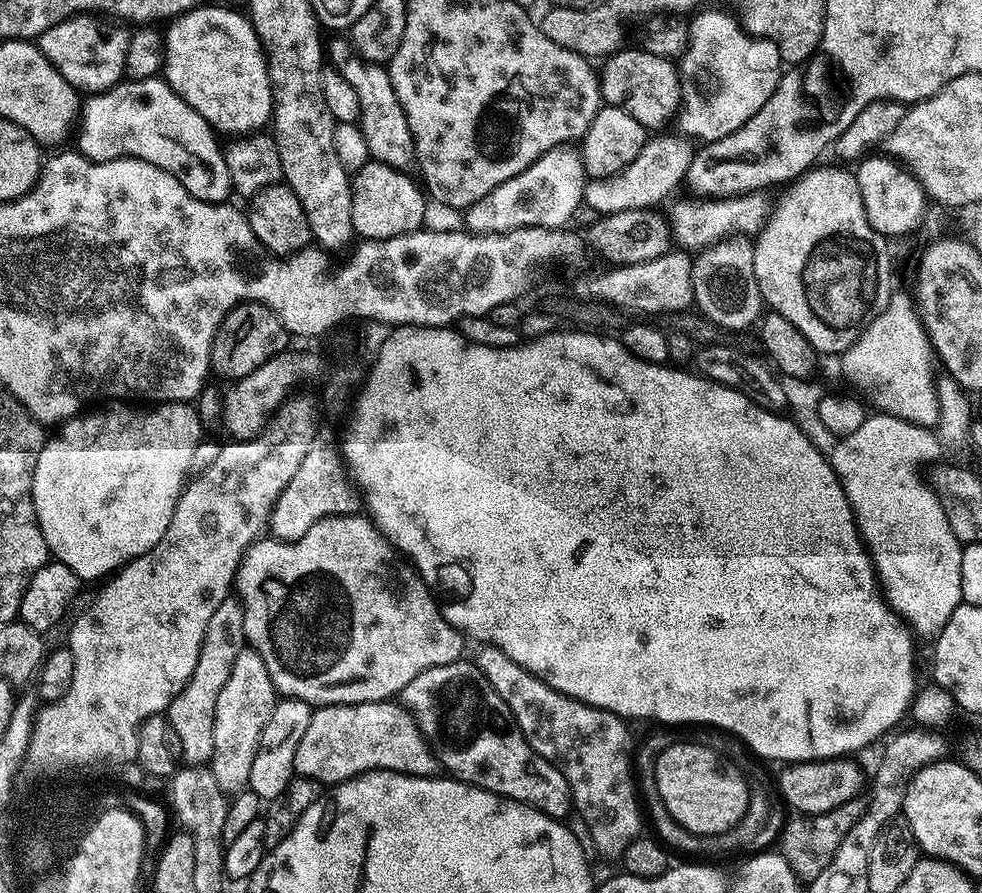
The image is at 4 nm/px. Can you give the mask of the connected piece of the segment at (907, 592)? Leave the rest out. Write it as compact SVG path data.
M891 414L883 415L865 415L862 426L858 426L858 430L854 430L854 434L846 434L835 441L836 445L833 446L832 452L830 451L832 468L838 474L842 486L846 490L846 498L850 502L852 513L856 515L856 525L860 528L860 539L863 540L864 547L867 548L873 564L876 565L876 574L882 585L884 598L887 600L888 605L901 616L904 623L912 629L913 633L932 632L931 634L936 634L946 626L950 614L954 614L954 610L960 607L962 603L962 554L964 553L961 542L954 534L954 530L950 530L950 522L946 518L944 507L940 504L939 497L936 496L936 489L925 477L924 480L920 477L920 467L923 464L930 463L931 460L939 458L942 444L938 439L937 433L931 428L923 428L917 424L911 424Z

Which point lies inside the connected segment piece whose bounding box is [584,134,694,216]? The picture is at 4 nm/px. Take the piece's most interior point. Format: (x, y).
(662, 164)

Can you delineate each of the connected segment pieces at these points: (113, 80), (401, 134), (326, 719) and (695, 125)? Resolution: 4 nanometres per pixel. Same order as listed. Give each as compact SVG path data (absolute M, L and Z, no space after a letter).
M77 14L46 29L38 37L38 47L77 93L104 92L121 83L126 76L127 48L130 46L132 32L123 27L123 23L100 14Z
M347 39L327 41L326 56L333 65L338 66L338 71L350 86L354 86L354 91L358 93L360 103L359 129L363 132L365 142L368 146L369 157L377 164L385 164L391 168L407 169L415 161L416 151L414 150L414 138L410 134L410 122L406 122L406 114L402 110L402 102L398 102L398 94L394 94L394 82L390 82L390 74L387 67L382 64L375 64L372 60L366 60L359 54L350 53L350 44Z
M392 700L365 704L325 704L317 707L310 718L310 726L306 726L306 734L302 734L302 742L298 742L298 751L294 753L295 775L316 780L322 786L335 786L343 780L379 768L387 772L405 772L408 776L435 776L438 772L436 766L438 768L438 757L416 717L403 703Z
M704 11L691 17L688 43L678 60L680 132L693 141L700 140L696 142L726 138L750 122L776 93L782 75L780 51L774 42L752 35L731 11Z

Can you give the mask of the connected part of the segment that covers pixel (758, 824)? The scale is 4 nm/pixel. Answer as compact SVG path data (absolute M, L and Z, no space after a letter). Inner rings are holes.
M753 795L751 797L746 814L728 832L719 832L716 836L700 836L696 832L688 832L671 814L664 809L663 804L653 803L652 824L656 827L655 835L669 849L677 848L680 852L693 852L696 858L712 858L708 856L728 856L731 852L744 852L743 854L755 854L763 852L769 846L775 845L782 835L782 829L786 823L783 816L770 801L764 796Z

